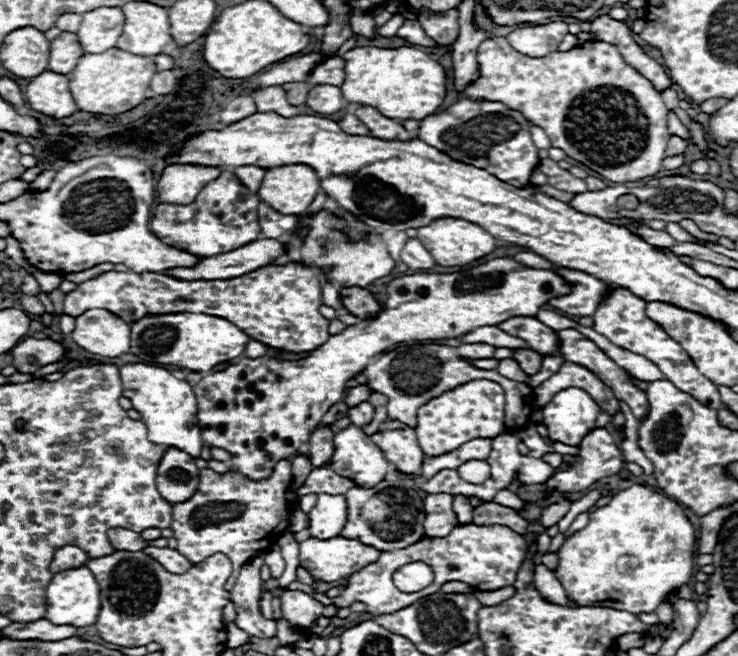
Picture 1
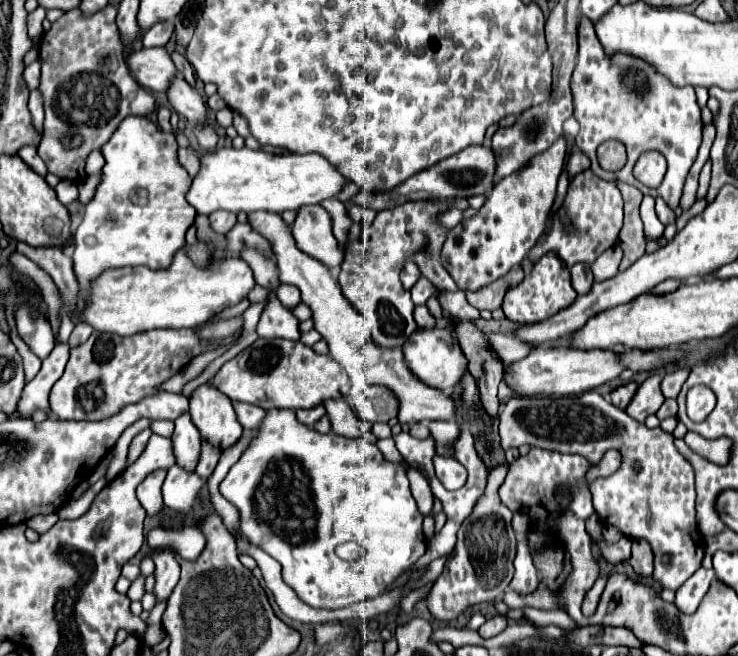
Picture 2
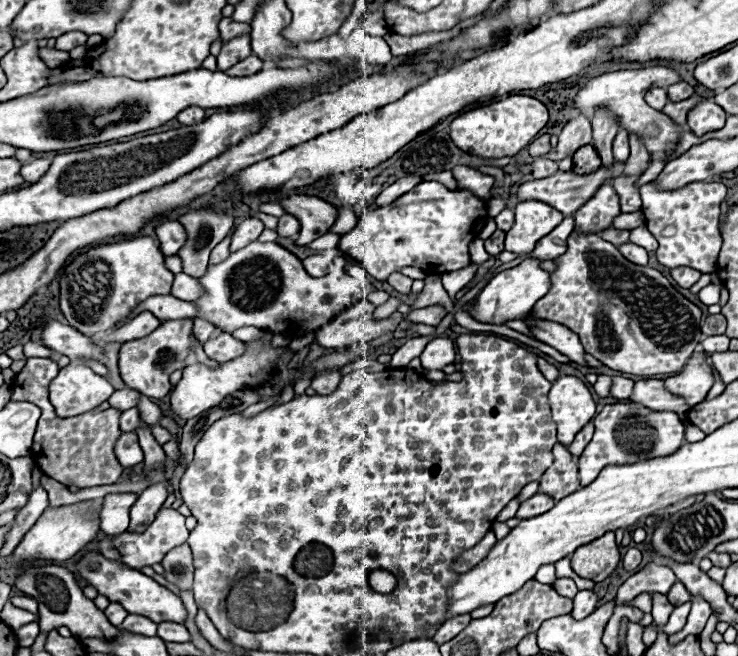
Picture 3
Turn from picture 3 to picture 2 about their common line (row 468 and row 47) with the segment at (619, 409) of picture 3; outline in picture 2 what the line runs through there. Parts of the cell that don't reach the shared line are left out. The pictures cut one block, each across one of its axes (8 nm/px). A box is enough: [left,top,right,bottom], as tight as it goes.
[572,18,702,210]

